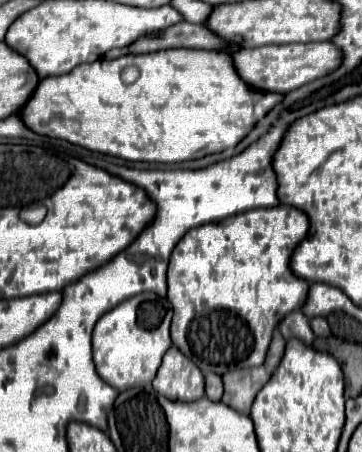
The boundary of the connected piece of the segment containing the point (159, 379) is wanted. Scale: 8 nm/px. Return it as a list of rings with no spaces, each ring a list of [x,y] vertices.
[[[177,347],[167,349],[153,381],[157,393],[175,401],[197,401],[205,395],[205,381],[199,367],[187,361]]]

